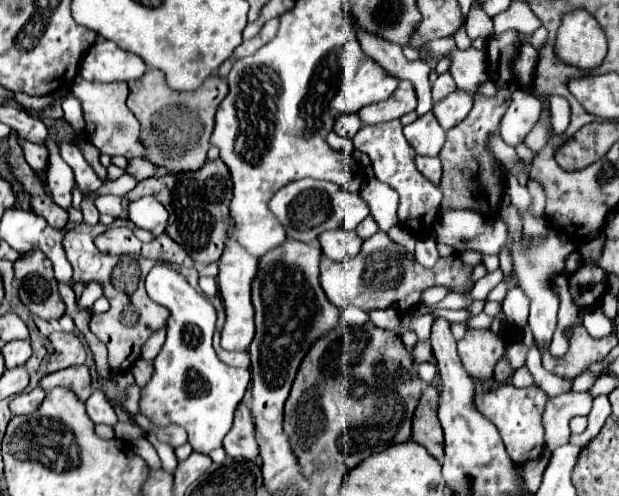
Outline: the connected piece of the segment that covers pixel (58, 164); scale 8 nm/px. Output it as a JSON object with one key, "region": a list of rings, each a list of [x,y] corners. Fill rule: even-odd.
{"region":[[[49,137],[45,140],[45,146],[49,151],[49,169],[47,169],[47,188],[56,192],[59,207],[65,211],[71,207],[71,189],[75,183],[71,167],[61,159],[59,148]]]}

